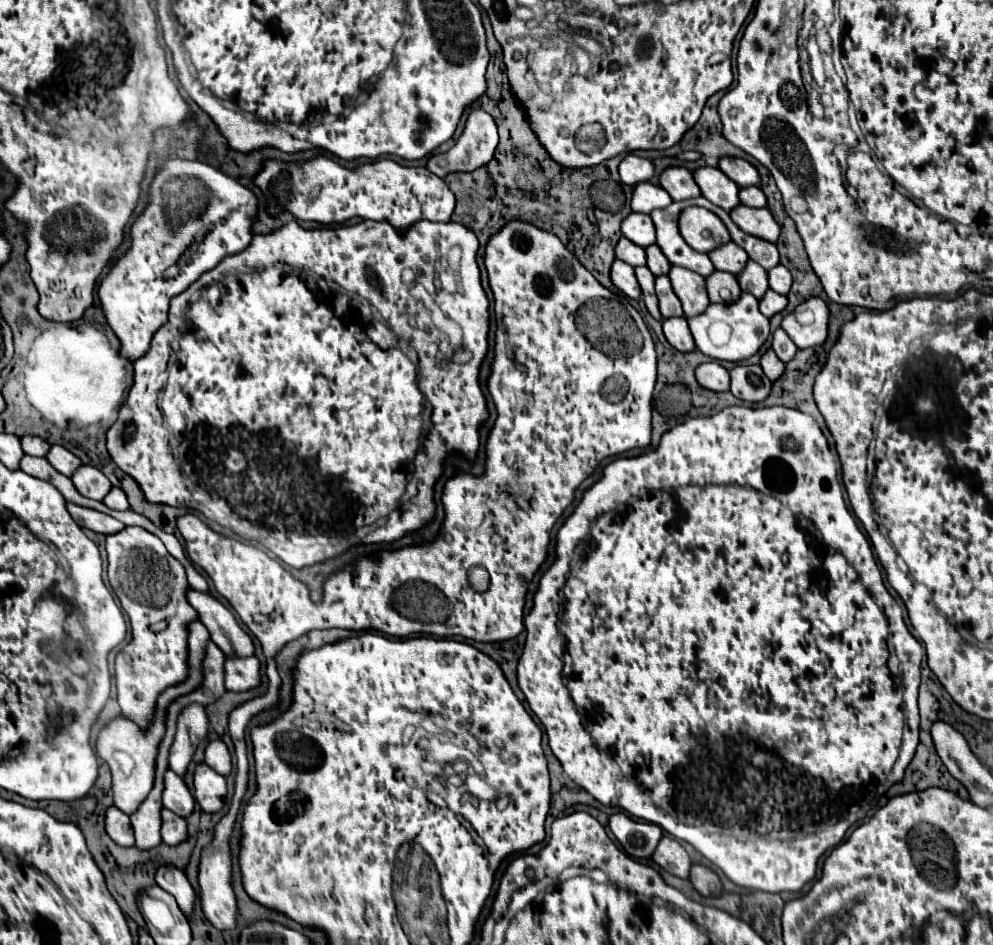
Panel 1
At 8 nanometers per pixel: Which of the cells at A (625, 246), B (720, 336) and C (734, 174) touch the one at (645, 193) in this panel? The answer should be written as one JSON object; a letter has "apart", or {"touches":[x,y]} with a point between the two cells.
{"A":"apart","B":"apart","C":"apart"}

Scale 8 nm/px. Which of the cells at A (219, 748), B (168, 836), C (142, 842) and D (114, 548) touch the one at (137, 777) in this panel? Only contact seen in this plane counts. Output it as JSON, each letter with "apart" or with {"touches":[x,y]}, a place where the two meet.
{"A":"apart","B":"apart","C":{"touches":[143,800]},"D":{"touches":[135,723]}}

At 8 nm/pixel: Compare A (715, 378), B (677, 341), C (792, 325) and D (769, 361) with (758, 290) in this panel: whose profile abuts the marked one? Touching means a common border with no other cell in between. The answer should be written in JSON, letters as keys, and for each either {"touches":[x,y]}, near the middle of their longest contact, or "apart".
{"A":"apart","B":"apart","C":"apart","D":"apart"}

